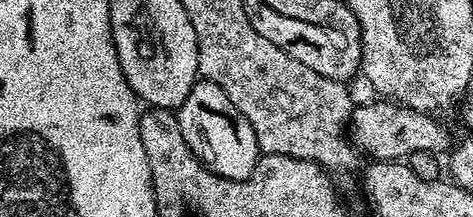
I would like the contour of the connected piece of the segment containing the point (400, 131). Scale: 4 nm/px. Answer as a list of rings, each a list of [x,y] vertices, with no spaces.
[[[394,101],[375,102],[379,103],[356,106],[349,120],[349,138],[364,156],[372,155],[370,158],[375,161],[403,161],[408,155],[418,151],[450,152],[453,138],[451,139],[450,133],[438,123],[440,120],[436,116],[400,107]]]

